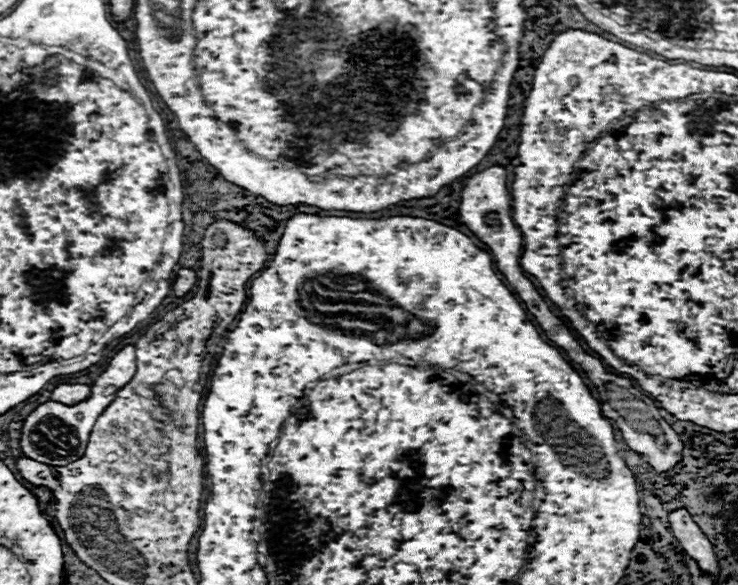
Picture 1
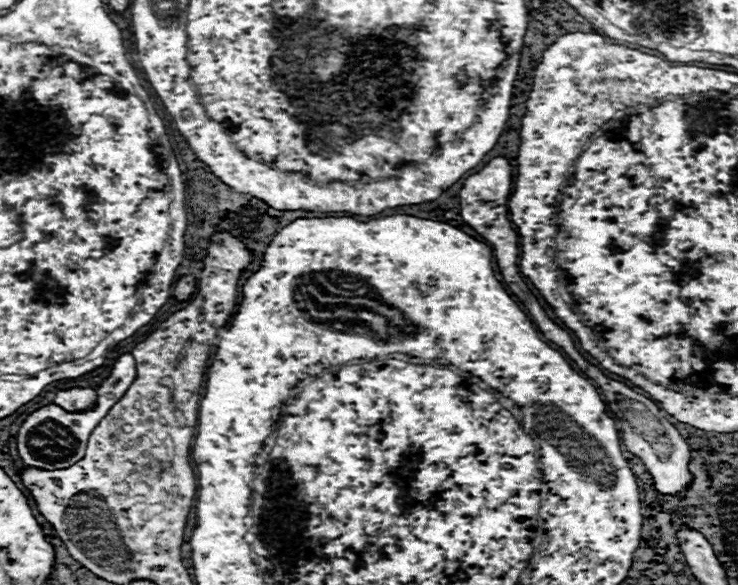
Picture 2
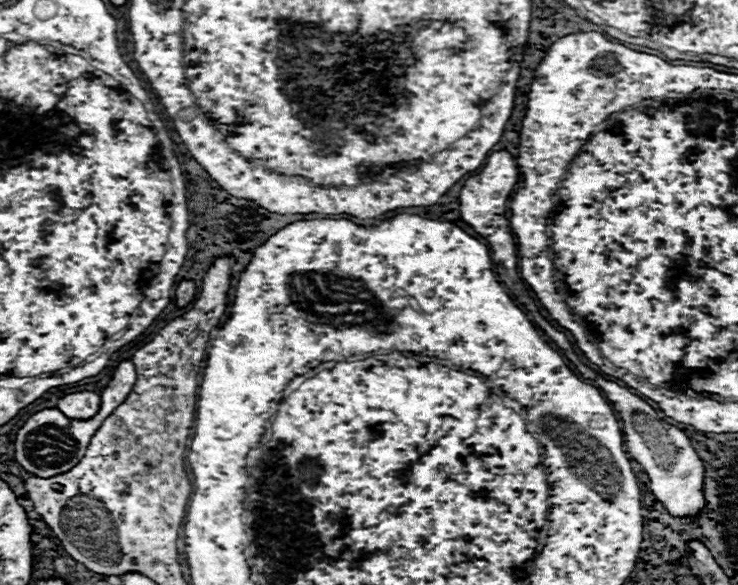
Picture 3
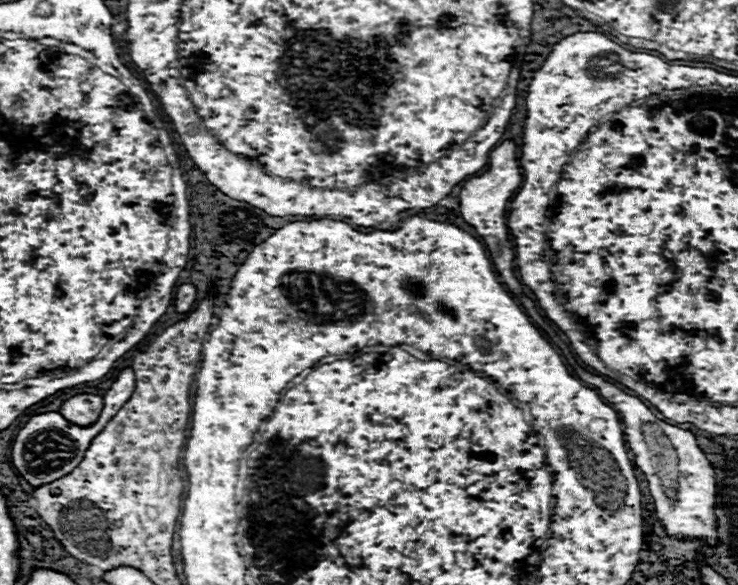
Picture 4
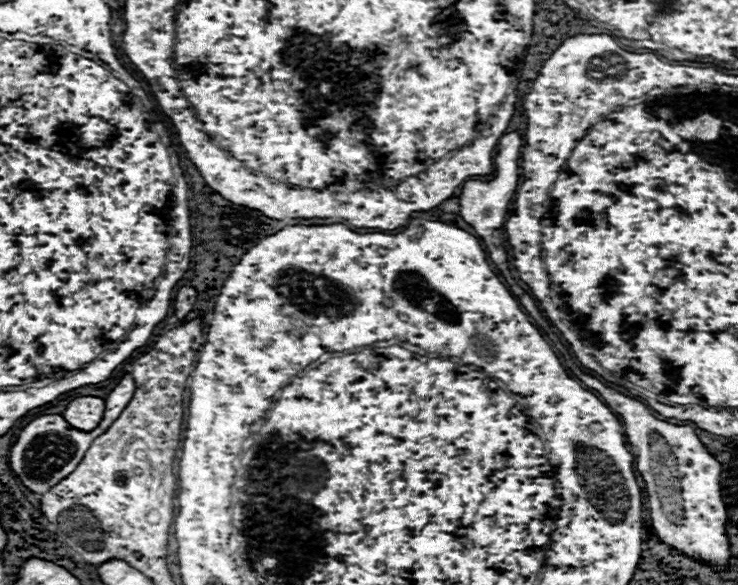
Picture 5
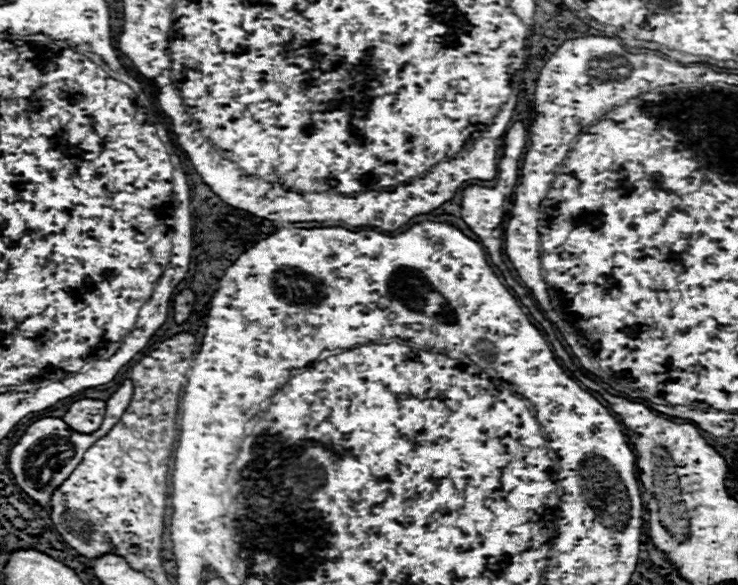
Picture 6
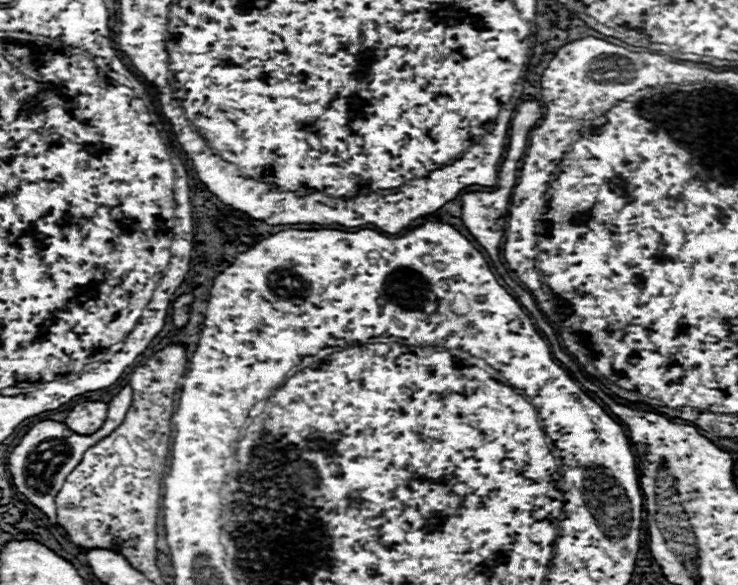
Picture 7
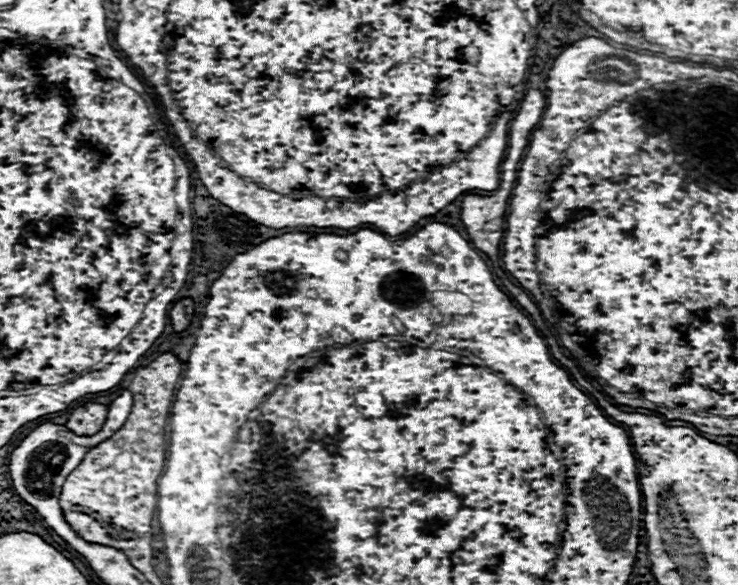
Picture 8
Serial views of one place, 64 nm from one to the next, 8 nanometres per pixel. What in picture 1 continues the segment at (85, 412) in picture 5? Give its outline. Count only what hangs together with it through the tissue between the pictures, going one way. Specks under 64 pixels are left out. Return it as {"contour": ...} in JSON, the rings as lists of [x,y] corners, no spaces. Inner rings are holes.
{"contour":[[[58,384],[52,390],[52,400],[62,402],[62,404],[74,404],[88,396],[90,396],[90,386],[86,384]]]}

